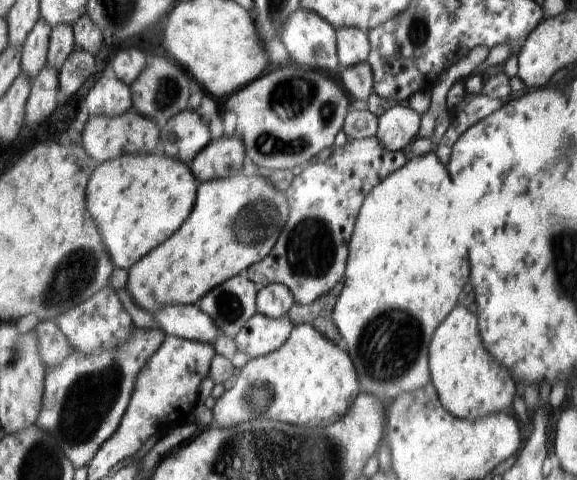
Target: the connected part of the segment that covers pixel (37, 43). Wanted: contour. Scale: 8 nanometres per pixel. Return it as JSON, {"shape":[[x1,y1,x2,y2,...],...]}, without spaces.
{"shape":[[39,17,37,24,33,26,33,32,27,34,23,49,23,70,31,76,31,82,35,76,45,68,47,62,48,44,50,41,50,28]]}

